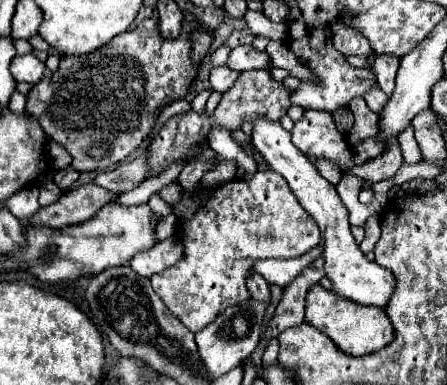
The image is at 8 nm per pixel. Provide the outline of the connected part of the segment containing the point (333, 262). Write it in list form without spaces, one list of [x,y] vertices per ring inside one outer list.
[[[258,116],[252,120],[252,142],[256,150],[262,154],[266,164],[284,176],[284,180],[290,184],[294,196],[304,206],[304,210],[316,220],[322,240],[324,240],[324,272],[332,282],[332,292],[336,292],[344,300],[352,300],[356,304],[372,304],[372,306],[386,306],[392,290],[394,290],[394,276],[390,270],[382,268],[380,264],[366,258],[366,254],[356,244],[350,222],[348,222],[348,210],[342,204],[336,188],[318,174],[316,166],[292,144],[290,132],[280,126],[280,122],[270,120],[268,116]]]

